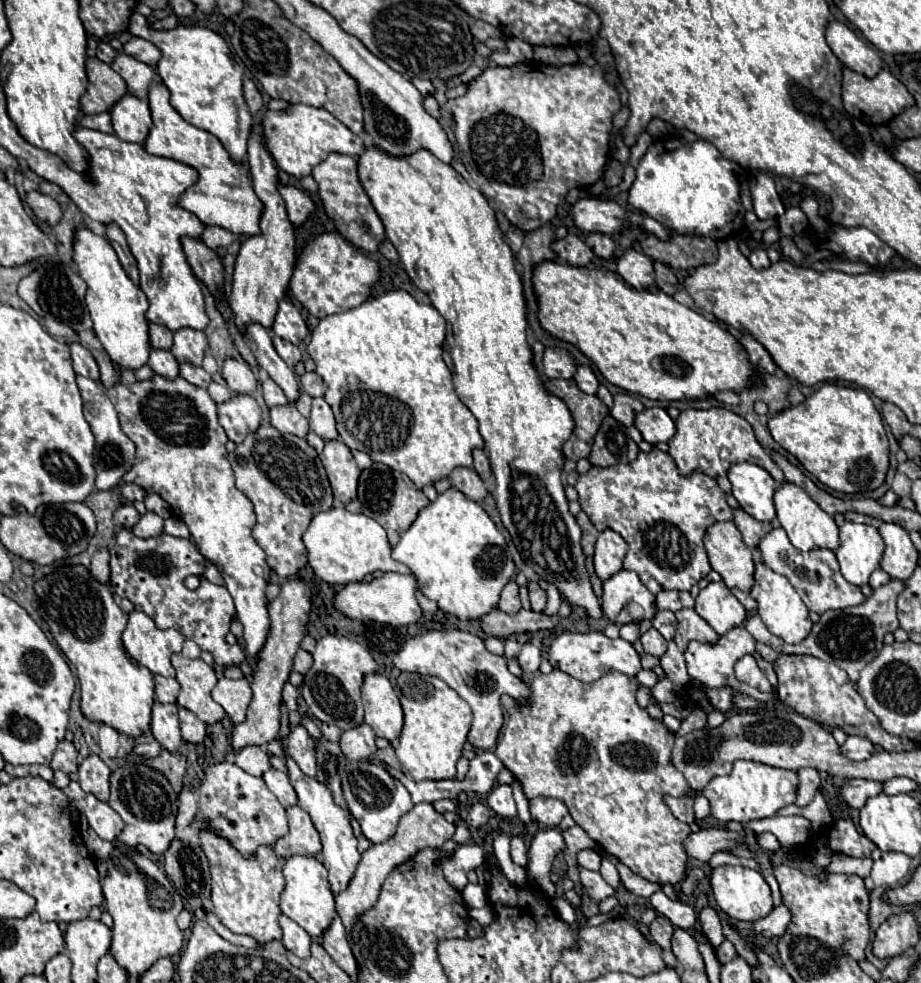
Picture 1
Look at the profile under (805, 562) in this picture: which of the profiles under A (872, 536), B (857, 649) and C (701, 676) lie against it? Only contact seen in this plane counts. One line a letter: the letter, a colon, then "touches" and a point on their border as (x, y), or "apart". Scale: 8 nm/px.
A: touches (837, 560)
B: touches (831, 609)
C: apart

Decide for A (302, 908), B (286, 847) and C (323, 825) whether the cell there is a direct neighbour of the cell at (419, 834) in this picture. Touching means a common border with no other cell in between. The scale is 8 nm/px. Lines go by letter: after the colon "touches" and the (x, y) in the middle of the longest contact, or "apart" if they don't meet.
A: touches (335, 905)
B: apart
C: touches (352, 876)

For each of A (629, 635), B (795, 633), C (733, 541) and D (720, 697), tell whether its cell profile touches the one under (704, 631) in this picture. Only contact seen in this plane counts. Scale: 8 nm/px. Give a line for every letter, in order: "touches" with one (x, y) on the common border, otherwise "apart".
A: apart
B: apart
C: apart
D: apart

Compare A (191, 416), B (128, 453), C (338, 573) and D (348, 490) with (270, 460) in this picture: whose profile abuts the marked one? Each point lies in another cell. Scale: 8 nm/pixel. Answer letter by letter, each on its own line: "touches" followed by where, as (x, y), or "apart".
A: touches (253, 511)
B: apart
C: touches (306, 529)
D: touches (327, 478)

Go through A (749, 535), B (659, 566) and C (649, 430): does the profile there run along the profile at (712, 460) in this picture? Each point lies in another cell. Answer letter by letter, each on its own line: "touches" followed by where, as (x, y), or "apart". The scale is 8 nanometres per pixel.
A: apart
B: touches (690, 471)
C: touches (675, 430)

